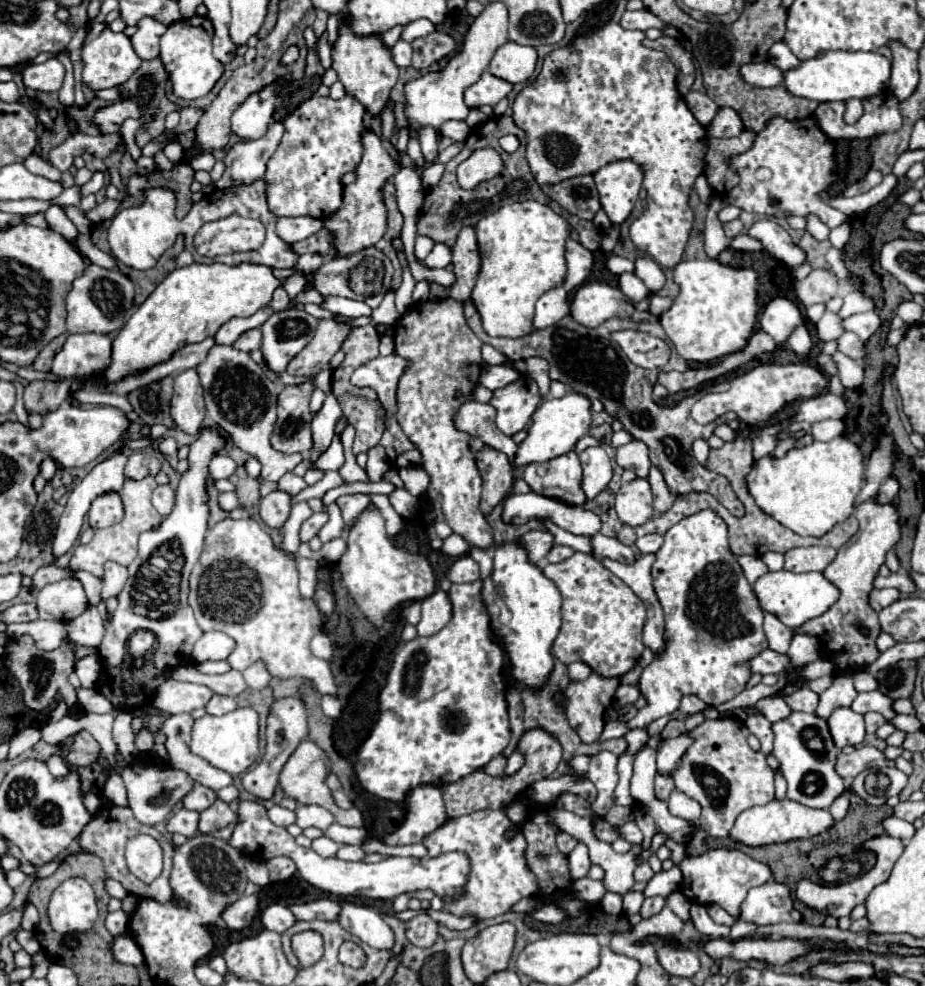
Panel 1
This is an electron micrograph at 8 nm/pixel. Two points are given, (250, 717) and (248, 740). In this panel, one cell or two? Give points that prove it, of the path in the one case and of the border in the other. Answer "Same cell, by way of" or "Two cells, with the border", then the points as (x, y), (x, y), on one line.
Same cell, by way of (248, 729)

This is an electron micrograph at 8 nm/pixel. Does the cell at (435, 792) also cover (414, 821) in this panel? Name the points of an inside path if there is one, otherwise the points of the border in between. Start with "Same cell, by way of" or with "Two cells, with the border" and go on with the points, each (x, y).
Same cell, by way of (427, 808)

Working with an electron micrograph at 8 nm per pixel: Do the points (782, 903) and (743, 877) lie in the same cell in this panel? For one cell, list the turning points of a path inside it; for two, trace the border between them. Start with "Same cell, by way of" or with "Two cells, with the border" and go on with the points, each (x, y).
Two cells, with the border (739, 918), (741, 905), (745, 902), (748, 892), (753, 887), (760, 887), (773, 879)

